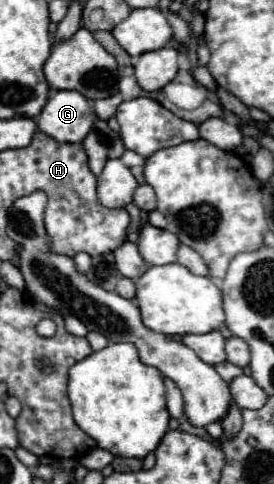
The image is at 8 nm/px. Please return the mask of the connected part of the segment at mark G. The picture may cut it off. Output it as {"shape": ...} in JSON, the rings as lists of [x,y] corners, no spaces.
{"shape":[[[58,90],[48,98],[36,124],[56,142],[82,142],[94,120],[96,114],[90,110],[88,98],[76,90]]]}

